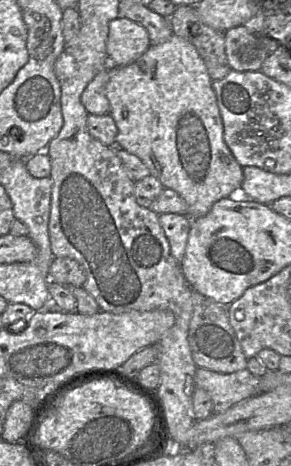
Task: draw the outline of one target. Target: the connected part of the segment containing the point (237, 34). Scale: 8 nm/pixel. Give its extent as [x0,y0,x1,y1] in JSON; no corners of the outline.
[224,25,269,71]

